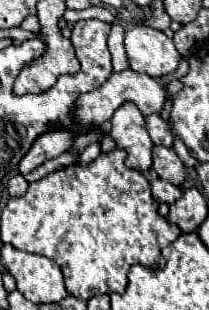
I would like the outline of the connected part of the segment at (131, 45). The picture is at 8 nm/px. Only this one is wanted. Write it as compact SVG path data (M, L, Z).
M134 25L130 31L126 31L124 45L130 69L136 73L162 77L178 69L180 55L174 47L174 41L158 29Z

